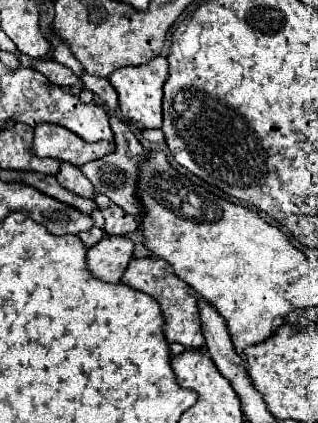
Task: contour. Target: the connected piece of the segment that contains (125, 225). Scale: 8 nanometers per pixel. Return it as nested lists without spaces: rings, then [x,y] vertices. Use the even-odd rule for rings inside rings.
[[[95,195],[95,203],[97,203],[99,211],[105,217],[105,233],[109,233],[109,235],[127,235],[127,233],[131,233],[139,227],[137,219],[131,217],[129,213],[123,213],[123,209],[119,209],[119,205],[109,201],[109,197]]]

